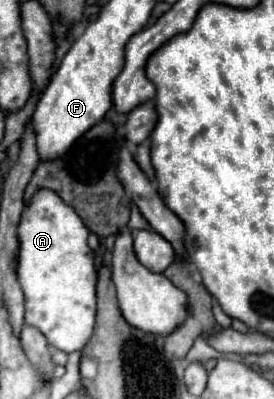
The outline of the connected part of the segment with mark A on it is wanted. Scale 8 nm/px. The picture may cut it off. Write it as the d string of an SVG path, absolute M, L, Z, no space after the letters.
M41 189L33 195L31 203L23 209L23 215L21 215L21 223L19 223L19 241L21 241L21 247L19 247L19 267L17 267L17 279L23 287L23 293L25 293L25 319L29 325L37 327L45 337L47 337L47 343L55 349L61 349L65 353L71 353L71 351L77 351L77 349L83 349L87 339L91 337L93 333L93 327L95 327L95 285L97 285L97 273L95 273L95 267L93 267L93 251L89 249L87 245L87 227L83 225L83 221L79 219L79 215L75 213L75 209L71 205L65 205L59 195L55 195L53 191L49 189Z

